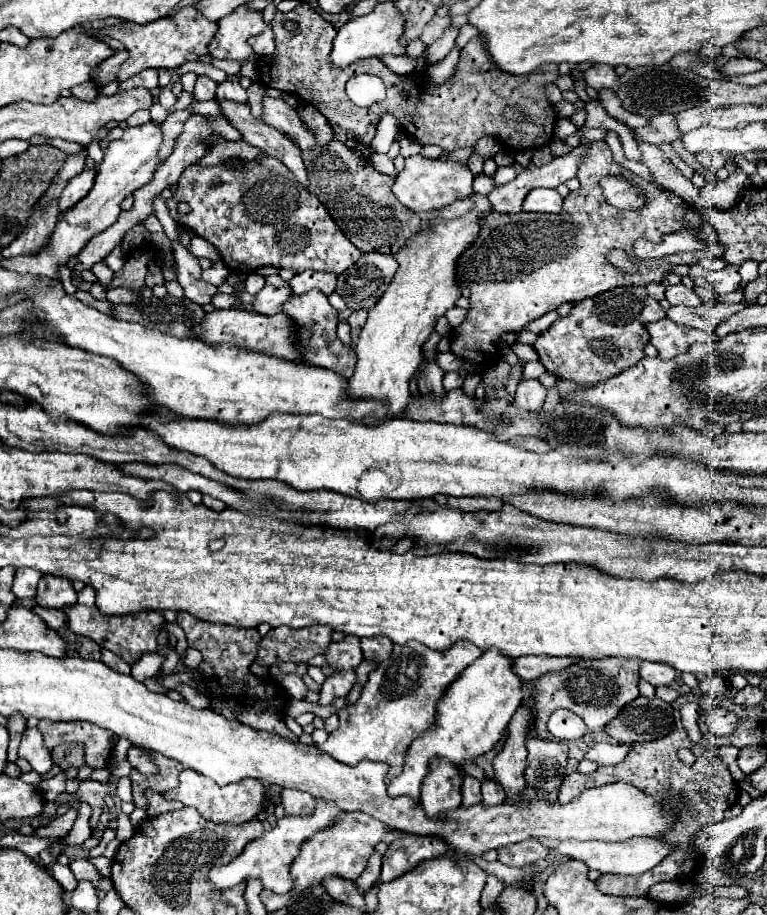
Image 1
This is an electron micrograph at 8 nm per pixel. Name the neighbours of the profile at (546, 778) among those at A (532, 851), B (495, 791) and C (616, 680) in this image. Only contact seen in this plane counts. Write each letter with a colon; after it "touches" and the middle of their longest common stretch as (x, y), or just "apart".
A: apart
B: apart
C: touches (537, 737)

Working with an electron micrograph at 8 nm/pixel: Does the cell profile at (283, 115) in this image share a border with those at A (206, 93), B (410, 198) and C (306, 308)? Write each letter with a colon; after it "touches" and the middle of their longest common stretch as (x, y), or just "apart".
A: apart
B: touches (401, 201)
C: apart

